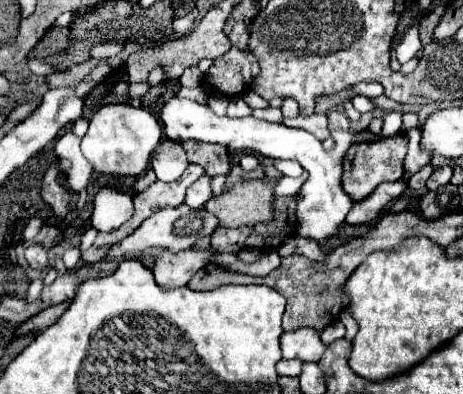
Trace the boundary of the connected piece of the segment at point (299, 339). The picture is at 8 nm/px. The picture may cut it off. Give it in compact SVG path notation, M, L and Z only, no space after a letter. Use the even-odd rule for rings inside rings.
M299 328L295 332L285 332L281 336L283 358L299 358L303 362L319 362L325 352L325 344L319 338L317 330Z

